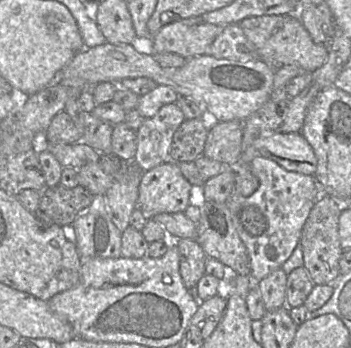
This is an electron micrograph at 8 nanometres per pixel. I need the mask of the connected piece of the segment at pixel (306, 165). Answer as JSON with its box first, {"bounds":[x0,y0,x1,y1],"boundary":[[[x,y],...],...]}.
{"bounds":[254,132,317,175],"boundary":[[[276,132],[254,141],[258,155],[271,159],[288,171],[314,175],[317,159],[300,132]]]}

